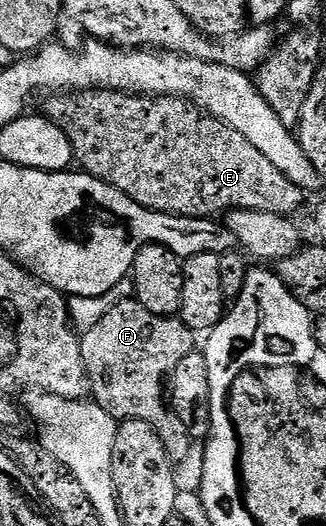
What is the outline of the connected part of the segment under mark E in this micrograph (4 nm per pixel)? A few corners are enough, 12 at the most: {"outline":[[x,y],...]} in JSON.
{"outline":[[56,94],[75,163],[152,212],[305,193],[178,96]]}

